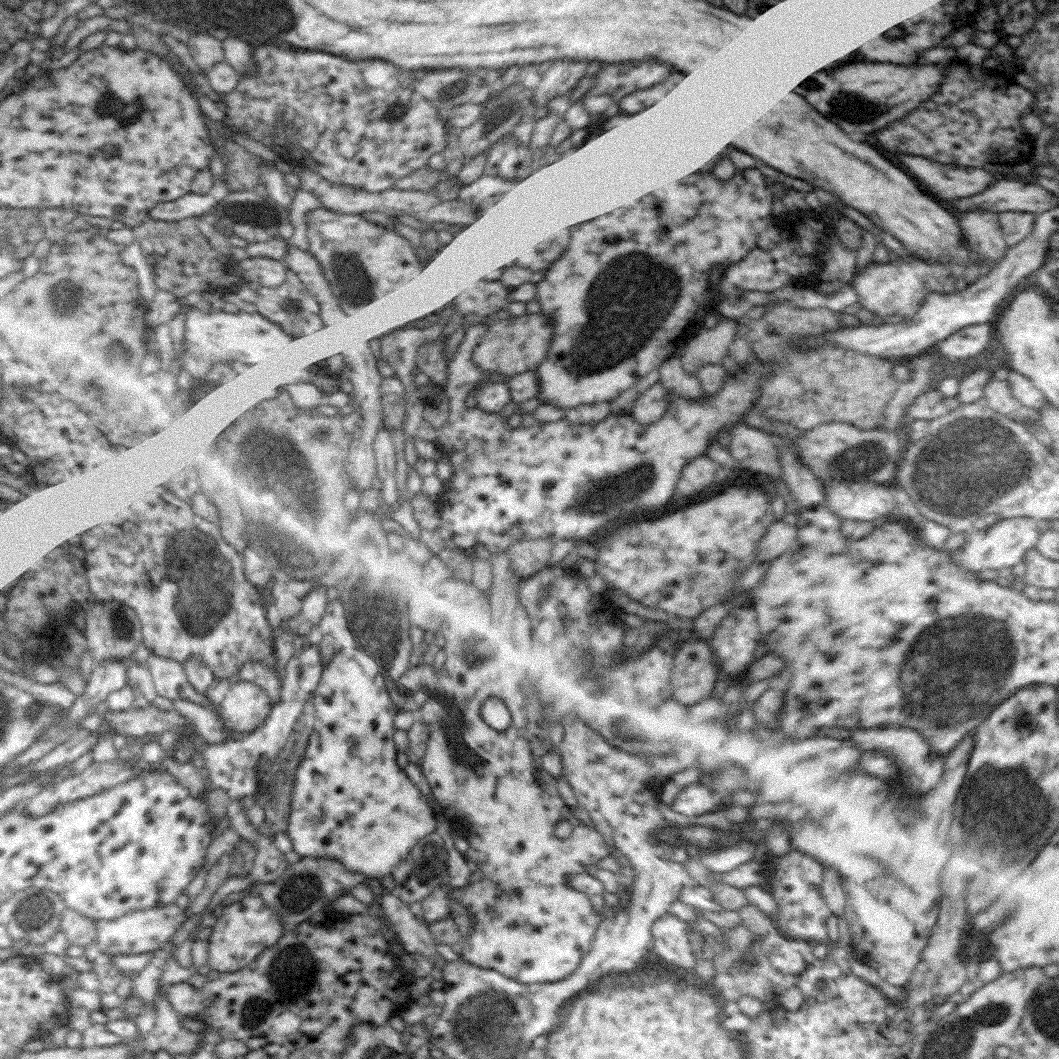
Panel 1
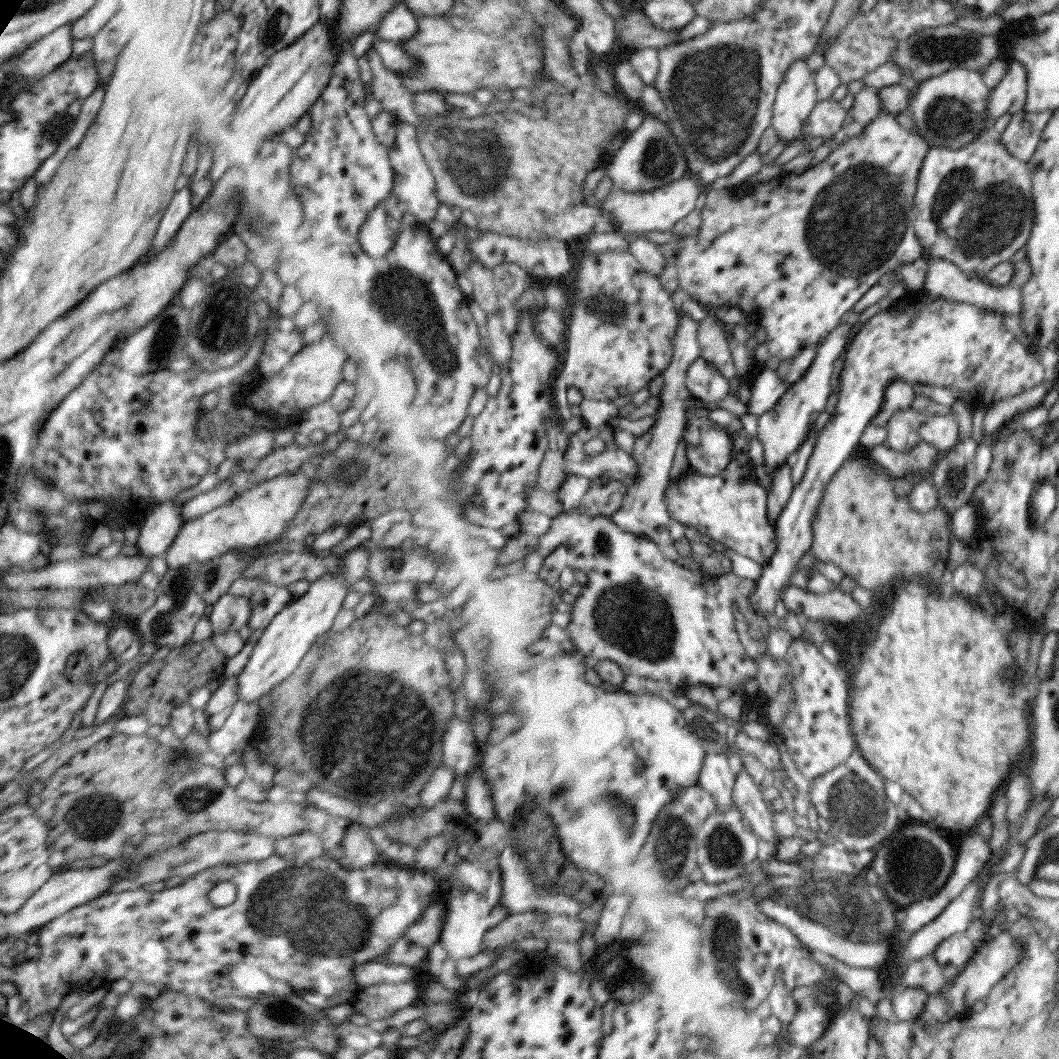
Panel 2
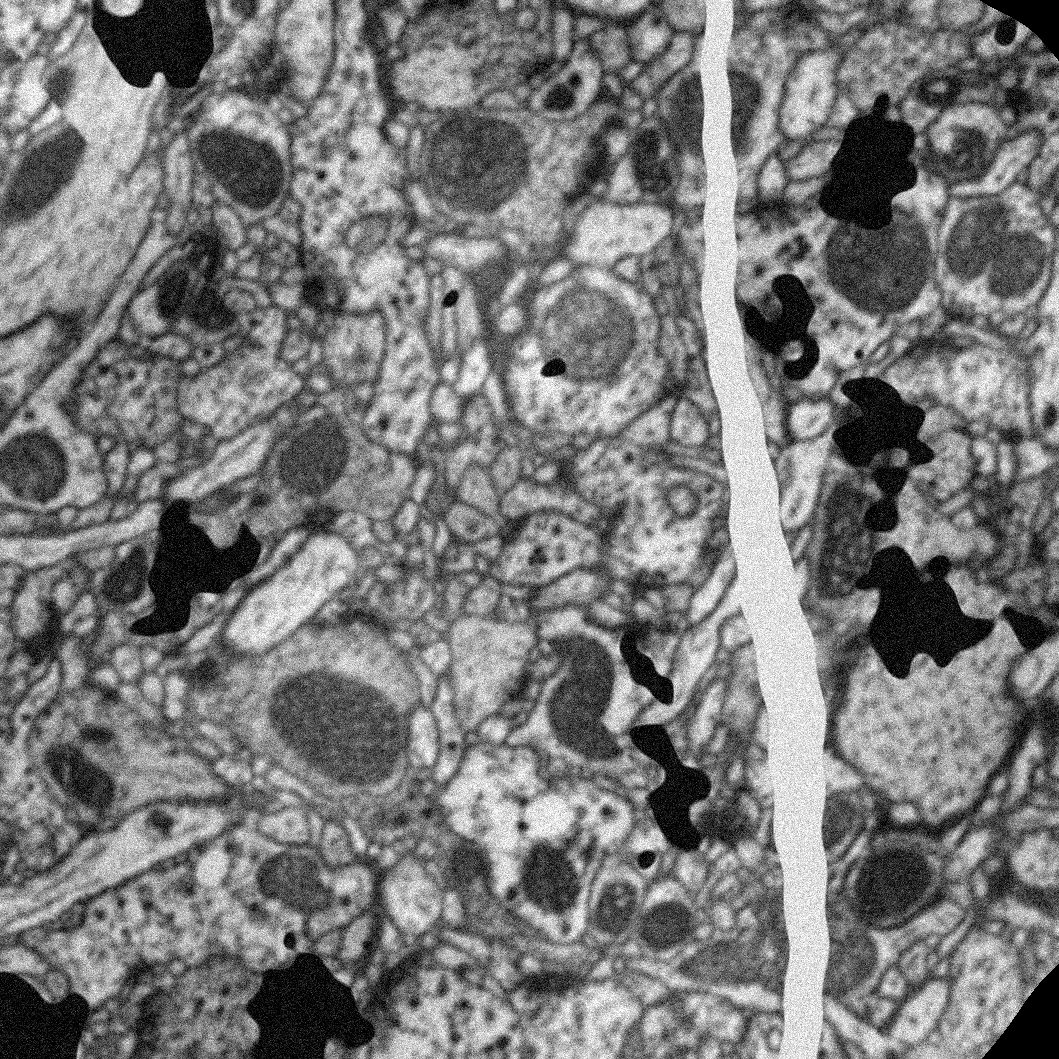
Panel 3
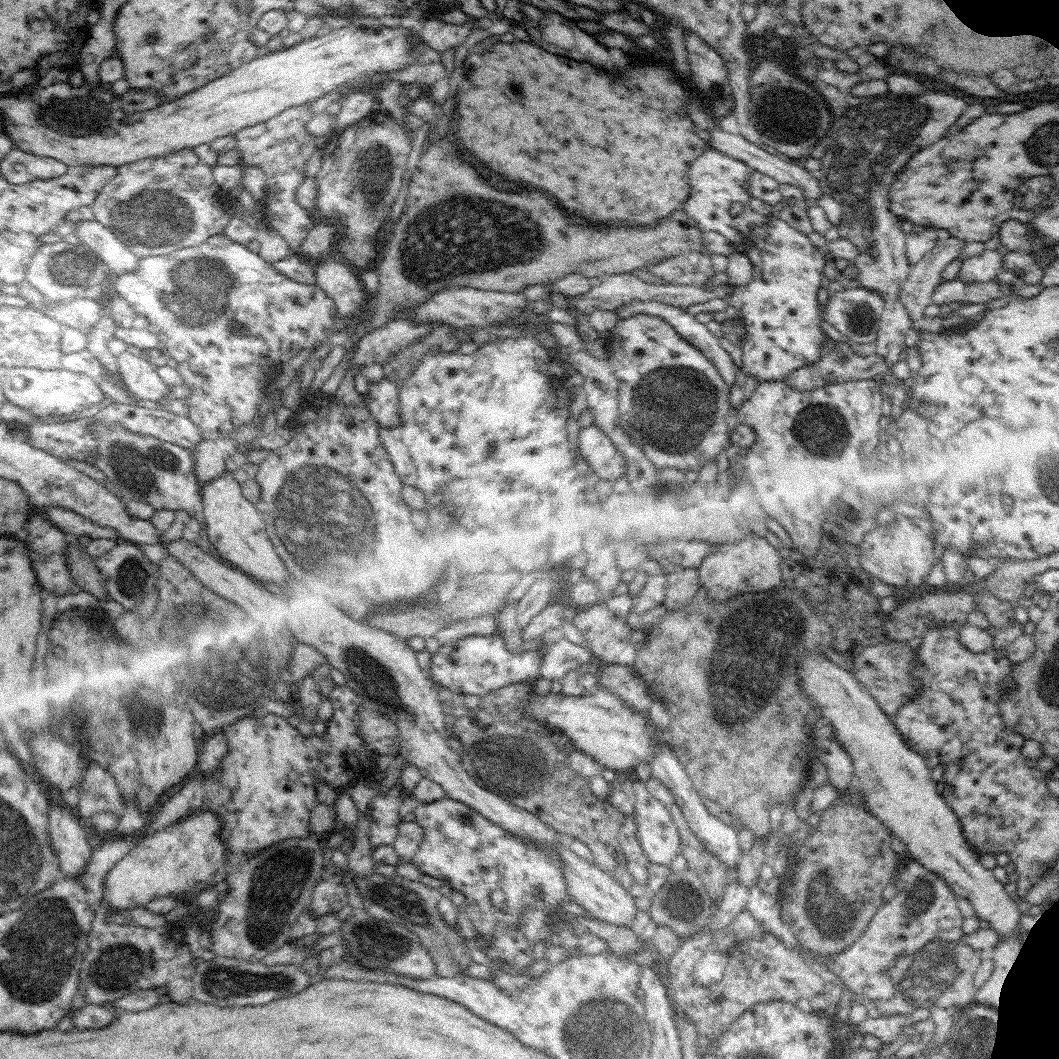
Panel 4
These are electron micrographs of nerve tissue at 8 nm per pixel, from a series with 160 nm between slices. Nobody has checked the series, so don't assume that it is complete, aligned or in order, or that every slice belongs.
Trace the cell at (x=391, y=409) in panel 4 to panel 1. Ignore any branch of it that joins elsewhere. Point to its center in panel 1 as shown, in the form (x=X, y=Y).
(x=695, y=670)

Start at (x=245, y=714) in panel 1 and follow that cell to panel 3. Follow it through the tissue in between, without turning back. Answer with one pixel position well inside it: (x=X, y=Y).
(x=407, y=894)

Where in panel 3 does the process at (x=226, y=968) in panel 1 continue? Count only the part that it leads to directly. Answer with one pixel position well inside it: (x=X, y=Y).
(x=576, y=1033)

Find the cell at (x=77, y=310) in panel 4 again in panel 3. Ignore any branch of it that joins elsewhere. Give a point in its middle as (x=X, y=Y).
(x=933, y=93)

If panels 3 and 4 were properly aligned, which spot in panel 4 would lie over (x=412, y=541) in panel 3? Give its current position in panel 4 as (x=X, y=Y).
(x=557, y=632)

